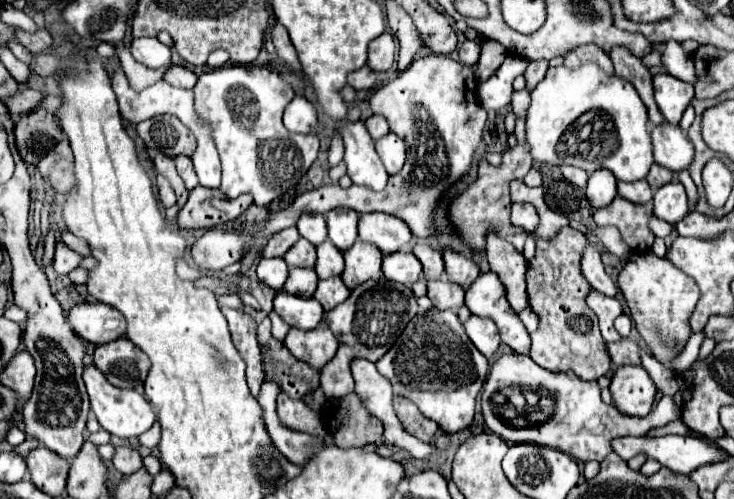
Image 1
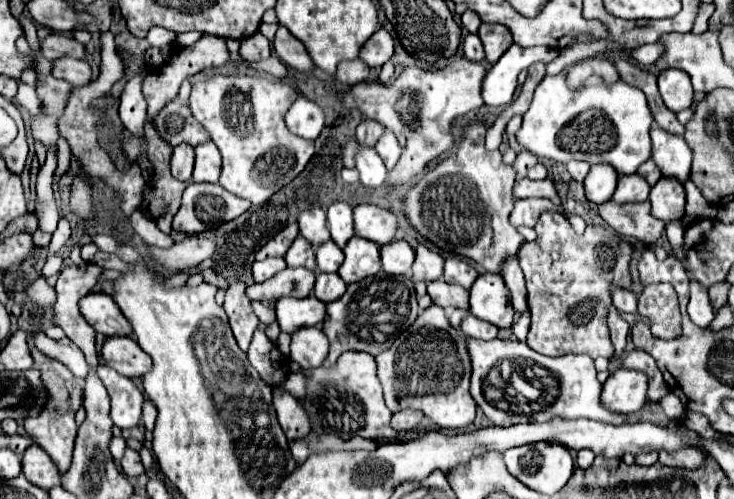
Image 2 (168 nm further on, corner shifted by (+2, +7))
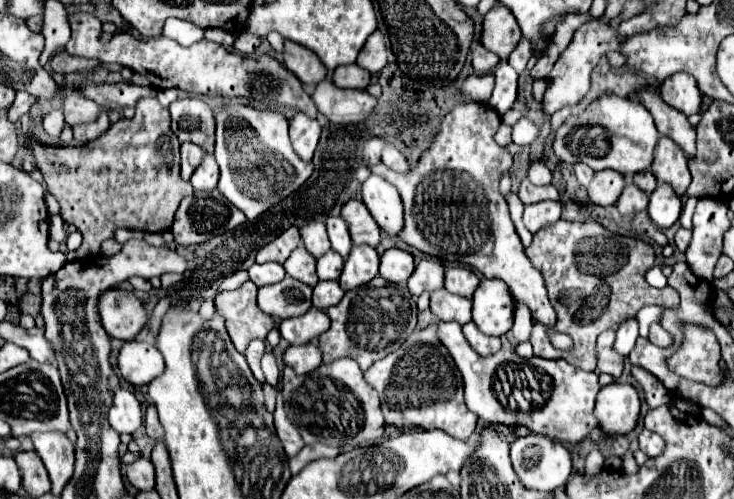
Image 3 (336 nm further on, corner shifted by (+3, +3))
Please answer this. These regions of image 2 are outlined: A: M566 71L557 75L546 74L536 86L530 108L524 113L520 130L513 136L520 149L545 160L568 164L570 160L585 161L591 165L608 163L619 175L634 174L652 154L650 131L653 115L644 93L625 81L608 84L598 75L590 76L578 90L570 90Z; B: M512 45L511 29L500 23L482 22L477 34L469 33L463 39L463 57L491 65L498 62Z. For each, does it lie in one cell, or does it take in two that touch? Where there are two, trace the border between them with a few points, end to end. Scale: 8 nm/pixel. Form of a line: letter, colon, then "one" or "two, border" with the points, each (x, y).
A: one
B: two, border (477, 34), (482, 43), (485, 62)

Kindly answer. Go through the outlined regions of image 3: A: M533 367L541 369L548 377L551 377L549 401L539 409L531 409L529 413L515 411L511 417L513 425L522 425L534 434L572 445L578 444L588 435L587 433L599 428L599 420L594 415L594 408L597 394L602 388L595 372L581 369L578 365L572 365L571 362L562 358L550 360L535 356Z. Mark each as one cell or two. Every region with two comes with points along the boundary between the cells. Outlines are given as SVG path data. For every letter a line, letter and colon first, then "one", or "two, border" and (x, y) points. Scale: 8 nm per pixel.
A: one

